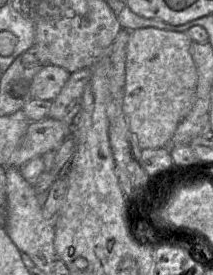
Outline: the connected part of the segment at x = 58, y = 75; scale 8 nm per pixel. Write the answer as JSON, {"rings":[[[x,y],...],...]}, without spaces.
{"rings":[[[46,64],[33,78],[31,95],[34,99],[54,100],[71,73],[60,66]]]}

